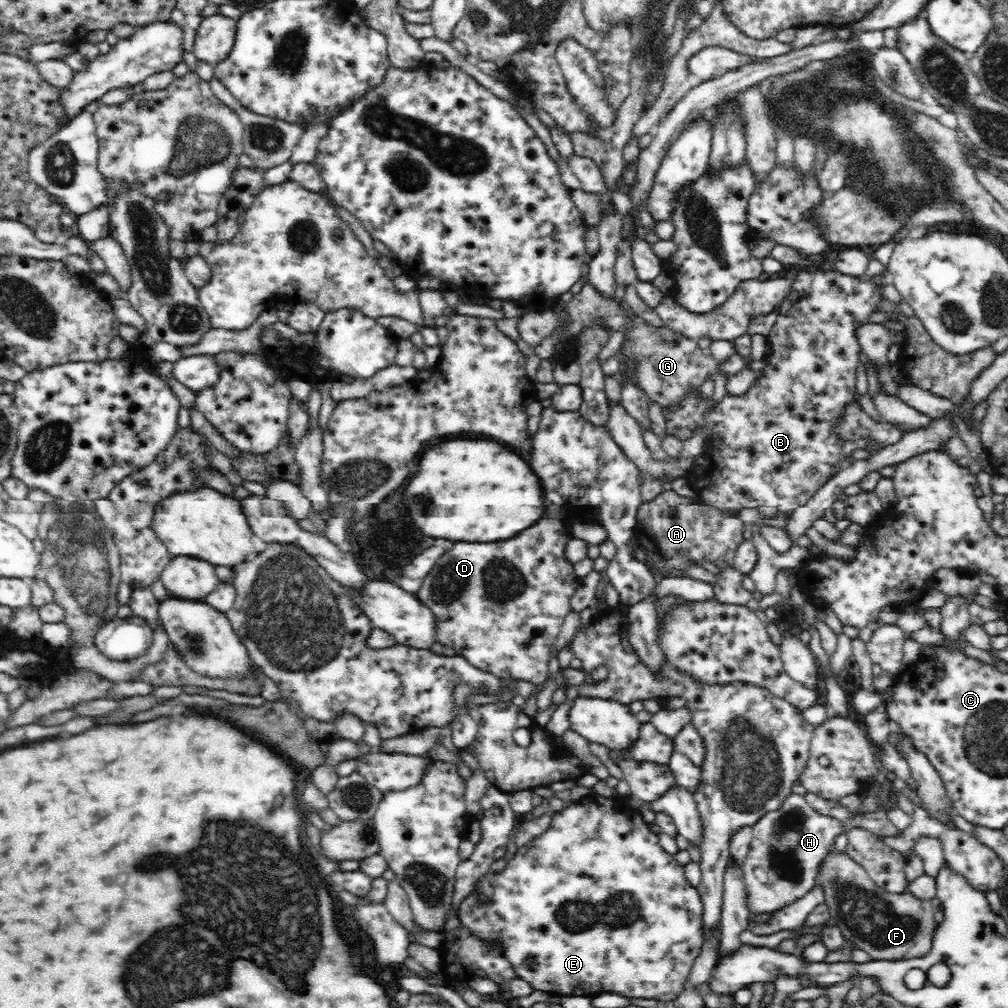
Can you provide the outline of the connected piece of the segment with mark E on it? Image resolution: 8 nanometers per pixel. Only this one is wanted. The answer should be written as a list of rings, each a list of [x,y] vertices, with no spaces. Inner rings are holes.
[[[590,795],[581,798],[580,801],[574,801],[572,803],[568,803],[562,810],[553,813],[552,820],[550,820],[550,826],[543,834],[540,834],[534,842],[521,847],[518,849],[518,852],[512,858],[512,860],[507,863],[506,870],[500,874],[500,876],[496,876],[496,878],[492,878],[492,876],[488,876],[488,878],[484,878],[484,882],[482,882],[482,892],[488,896],[488,904],[484,906],[484,908],[480,908],[478,904],[476,904],[476,900],[474,900],[474,896],[470,896],[460,904],[460,908],[458,908],[458,913],[460,913],[460,922],[464,923],[464,926],[472,932],[474,935],[480,936],[482,939],[488,939],[488,942],[494,942],[498,947],[502,949],[502,952],[505,952],[505,958],[512,964],[514,967],[515,973],[521,979],[526,979],[534,990],[539,990],[540,992],[552,993],[555,995],[563,995],[563,996],[586,996],[593,997],[597,994],[608,992],[608,994],[618,994],[618,996],[624,996],[624,998],[654,998],[659,1000],[671,1001],[674,1000],[675,996],[678,996],[682,991],[684,991],[686,980],[688,980],[688,976],[690,976],[690,970],[694,967],[698,956],[700,956],[703,944],[705,941],[706,932],[704,930],[704,901],[701,900],[701,895],[696,887],[691,886],[686,879],[685,872],[682,866],[676,861],[675,856],[672,854],[667,854],[664,851],[664,848],[660,846],[660,838],[659,836],[655,836],[650,832],[649,825],[642,818],[641,813],[638,809],[636,809],[632,804],[626,804],[626,802],[618,796],[613,797],[602,797],[601,795]]]

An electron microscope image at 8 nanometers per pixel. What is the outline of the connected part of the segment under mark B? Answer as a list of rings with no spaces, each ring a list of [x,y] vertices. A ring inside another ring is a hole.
[[[802,272],[798,276],[798,280],[794,282],[792,286],[792,292],[789,292],[786,300],[780,304],[777,308],[778,320],[776,324],[772,326],[772,331],[769,333],[768,339],[768,354],[766,359],[769,362],[768,369],[763,372],[763,378],[757,381],[748,392],[742,394],[742,396],[731,396],[726,394],[719,402],[714,402],[712,406],[712,398],[709,398],[702,392],[701,388],[695,390],[688,390],[687,395],[684,396],[682,403],[676,404],[676,408],[672,408],[671,411],[664,410],[662,414],[662,420],[665,423],[665,434],[677,438],[680,442],[690,440],[698,430],[706,428],[708,433],[704,438],[702,446],[702,454],[708,454],[713,456],[712,459],[705,459],[702,454],[694,459],[691,470],[688,475],[685,476],[688,486],[694,491],[695,496],[700,499],[702,504],[707,504],[712,508],[719,508],[722,512],[728,512],[732,517],[738,517],[738,514],[744,510],[744,508],[762,508],[762,506],[770,506],[770,508],[776,508],[779,513],[790,514],[796,508],[804,506],[814,494],[820,489],[828,480],[832,477],[832,468],[836,463],[840,463],[841,450],[844,446],[842,442],[833,432],[831,428],[838,422],[838,418],[842,416],[844,408],[848,402],[855,401],[856,394],[856,368],[861,347],[859,342],[856,341],[856,329],[868,322],[868,314],[872,314],[876,310],[876,304],[880,302],[880,298],[876,296],[876,288],[872,282],[862,282],[858,278],[850,278],[850,276],[834,276],[832,272]]]

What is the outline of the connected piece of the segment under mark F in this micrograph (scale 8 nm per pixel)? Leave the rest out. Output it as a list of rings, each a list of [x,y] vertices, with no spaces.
[[[837,850],[828,854],[820,867],[817,885],[824,886],[826,890],[825,903],[843,938],[868,953],[872,960],[924,957],[932,949],[932,936],[939,924],[934,919],[936,910],[930,901],[919,900],[907,891],[896,895],[877,887],[848,854]]]

